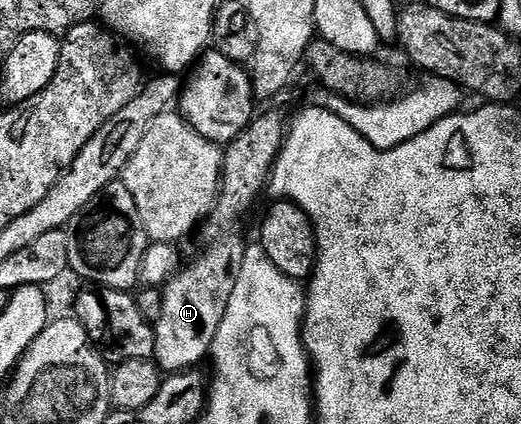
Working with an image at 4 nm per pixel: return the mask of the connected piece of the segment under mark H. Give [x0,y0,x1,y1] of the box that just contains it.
[154,112,285,374]

